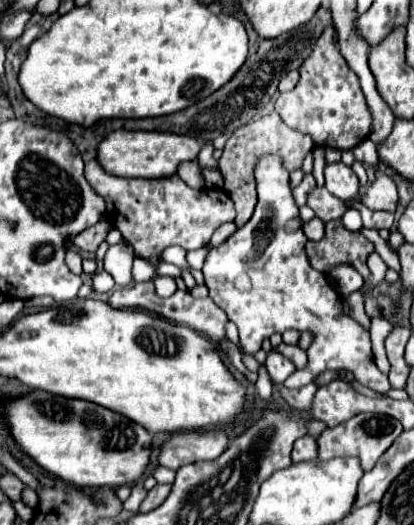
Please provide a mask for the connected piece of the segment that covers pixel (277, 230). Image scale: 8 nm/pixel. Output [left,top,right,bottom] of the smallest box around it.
[202,155,388,411]

